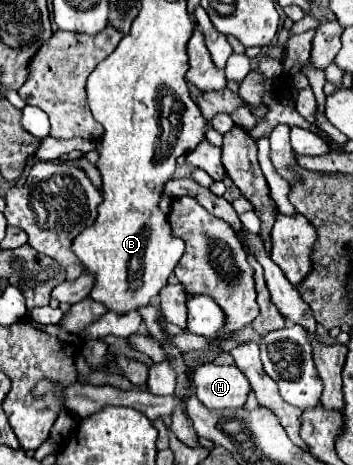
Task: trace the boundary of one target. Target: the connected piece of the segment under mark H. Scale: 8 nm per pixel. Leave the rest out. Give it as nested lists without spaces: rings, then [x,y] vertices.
[[[212,362],[200,364],[192,380],[196,384],[198,400],[212,410],[240,408],[252,390],[238,366],[216,366]]]

